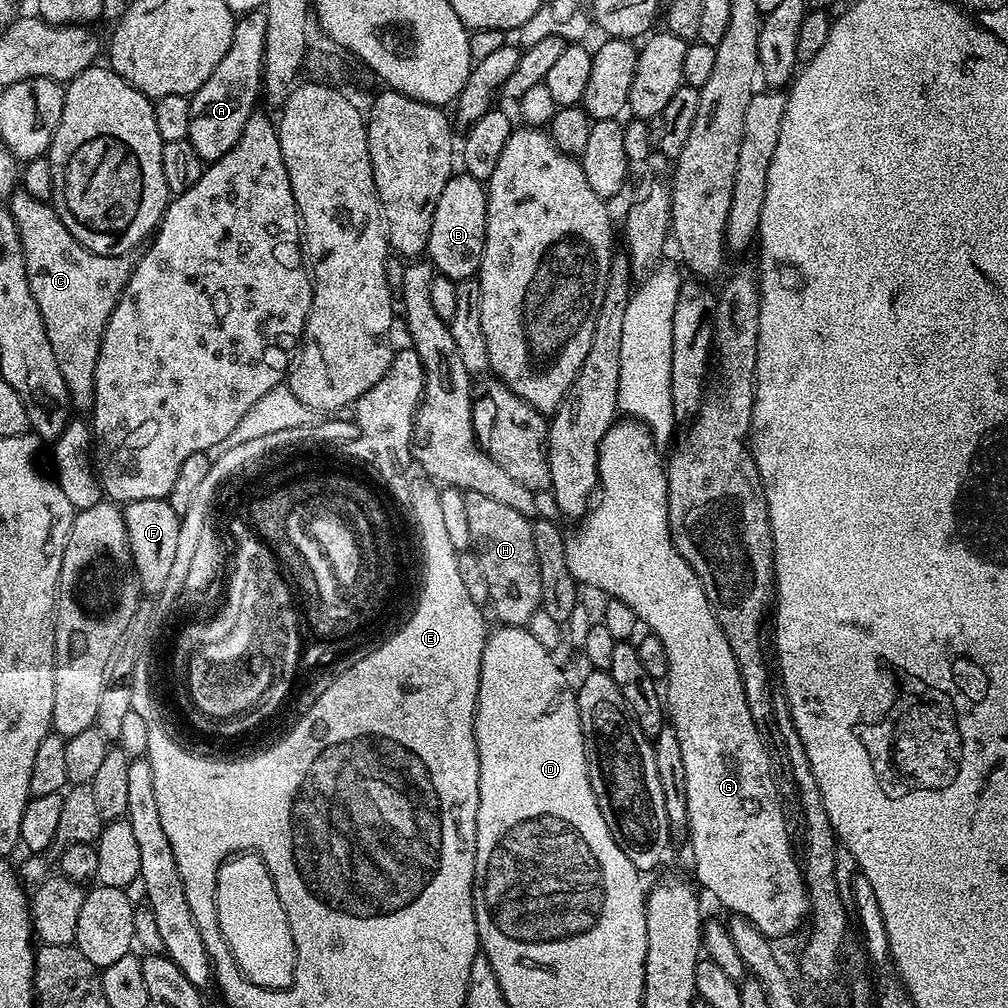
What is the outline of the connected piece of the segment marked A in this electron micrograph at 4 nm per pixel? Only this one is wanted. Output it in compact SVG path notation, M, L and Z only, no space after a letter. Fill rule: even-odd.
M263 10L243 13L234 26L234 38L226 58L218 62L214 74L202 82L190 99L190 130L188 139L205 162L222 158L226 150L238 142L250 114L257 111L264 74L264 47L266 46L266 14Z

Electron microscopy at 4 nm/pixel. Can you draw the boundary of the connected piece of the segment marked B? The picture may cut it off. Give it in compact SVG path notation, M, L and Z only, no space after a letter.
M453 174L442 190L442 198L438 198L438 206L434 210L434 226L430 226L427 259L439 275L457 282L471 280L479 273L484 243L486 242L486 218L488 217L488 194L485 185L467 174Z

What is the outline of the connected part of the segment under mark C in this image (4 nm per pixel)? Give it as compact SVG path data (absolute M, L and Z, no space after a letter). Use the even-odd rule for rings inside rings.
M17 190L12 193L7 206L20 231L30 294L34 294L34 302L38 302L42 322L46 326L46 338L50 338L50 346L54 346L71 407L91 409L102 338L110 322L110 314L114 314L130 278L133 261L128 256L99 256L82 246L74 234L66 230L51 203L34 198L34 194Z

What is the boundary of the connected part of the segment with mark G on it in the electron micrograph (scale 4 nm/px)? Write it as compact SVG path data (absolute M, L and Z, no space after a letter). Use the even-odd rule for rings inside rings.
M631 418L617 419L612 425L612 429L602 438L600 449L598 450L598 470L600 479L598 481L598 499L594 507L583 517L580 529L576 533L569 535L566 539L566 566L570 566L570 574L574 574L577 585L585 589L597 588L600 592L605 592L605 597L613 600L626 602L630 610L634 610L637 621L644 624L651 635L658 637L662 646L666 646L666 662L668 663L668 678L666 681L666 712L670 717L670 727L678 734L678 742L682 746L682 762L686 765L686 806L688 807L688 830L687 835L692 836L692 864L696 867L694 880L701 889L705 888L714 899L720 900L724 908L729 908L729 913L742 916L748 920L762 933L769 938L776 936L788 936L800 923L805 923L809 915L808 891L804 889L804 873L801 861L792 853L792 840L788 837L788 820L784 817L784 804L780 801L780 792L776 789L776 780L772 777L772 760L768 757L769 745L758 734L754 726L754 718L750 718L750 706L746 706L746 690L742 690L742 678L738 670L738 662L730 650L730 642L726 642L726 634L716 621L716 615L712 612L710 602L706 598L706 590L694 574L694 570L678 554L678 550L672 541L670 526L668 525L668 474L665 461L659 456L657 445L653 443L651 431L646 424L641 424L639 420Z

